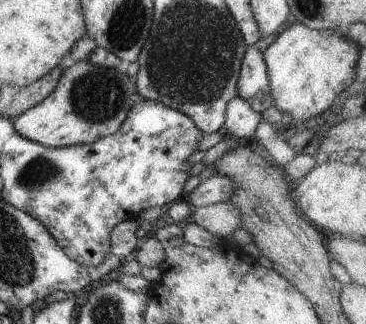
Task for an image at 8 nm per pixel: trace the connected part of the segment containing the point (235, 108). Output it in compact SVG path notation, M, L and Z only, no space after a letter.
M237 94L227 103L223 133L232 139L249 142L254 139L261 118L261 113Z

